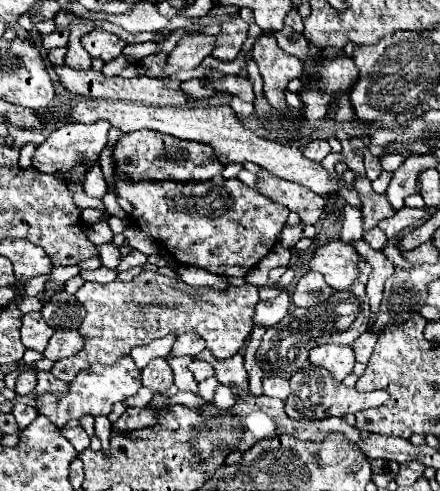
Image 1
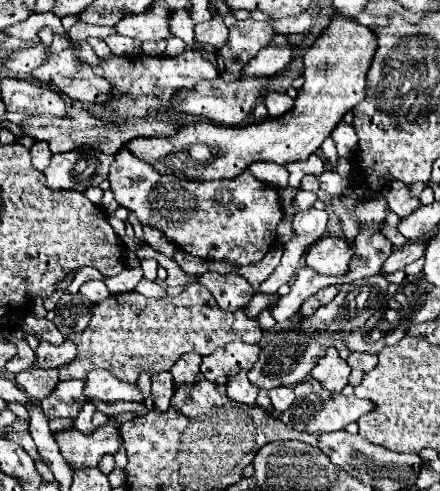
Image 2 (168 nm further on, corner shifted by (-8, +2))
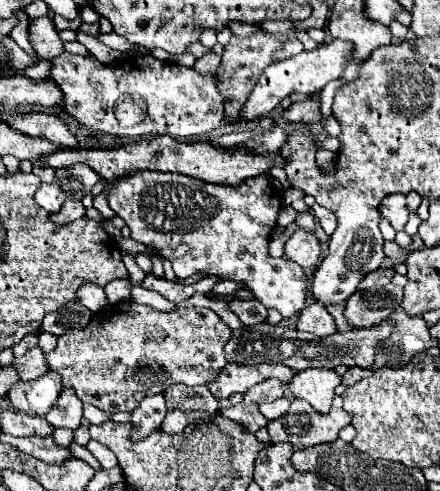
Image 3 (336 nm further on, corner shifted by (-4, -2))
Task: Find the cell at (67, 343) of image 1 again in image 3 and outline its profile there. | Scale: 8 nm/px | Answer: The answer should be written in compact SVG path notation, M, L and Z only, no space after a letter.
M38 346L30 348L22 358L14 358L12 368L18 372L20 380L34 380L48 372L48 366L44 366L44 352Z

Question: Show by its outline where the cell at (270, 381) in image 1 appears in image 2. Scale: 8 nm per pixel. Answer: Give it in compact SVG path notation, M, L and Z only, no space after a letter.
M276 386L276 388L268 390L268 396L272 400L272 406L278 412L284 412L294 402L294 388L292 386Z

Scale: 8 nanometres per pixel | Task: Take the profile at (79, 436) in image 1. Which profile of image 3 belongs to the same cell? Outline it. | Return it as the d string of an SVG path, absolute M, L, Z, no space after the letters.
M82 418L82 424L80 424L80 428L74 432L74 442L76 442L76 444L80 444L80 446L86 446L86 444L90 442L88 426L90 426L90 422L88 422L86 418Z

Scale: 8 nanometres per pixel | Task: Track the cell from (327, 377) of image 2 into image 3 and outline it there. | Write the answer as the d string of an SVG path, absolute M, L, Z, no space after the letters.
M308 368L298 372L290 382L290 392L294 398L302 398L312 404L320 414L328 414L334 398L336 386L342 384L342 376L336 370Z

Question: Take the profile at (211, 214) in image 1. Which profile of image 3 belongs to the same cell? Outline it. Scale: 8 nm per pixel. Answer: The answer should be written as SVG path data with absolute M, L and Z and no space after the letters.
M140 172L116 182L108 204L130 228L130 238L170 260L178 278L206 274L236 280L266 308L276 308L282 318L294 318L304 308L308 296L306 272L296 262L272 258L268 252L268 238L282 210L280 194L270 186L270 174L228 186L208 184L184 174Z

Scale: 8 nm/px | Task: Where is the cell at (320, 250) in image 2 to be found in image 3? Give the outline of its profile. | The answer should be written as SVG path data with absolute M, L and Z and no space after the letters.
M302 228L296 230L284 244L284 256L302 268L316 266L320 260L320 244L318 238L310 232L304 232Z

